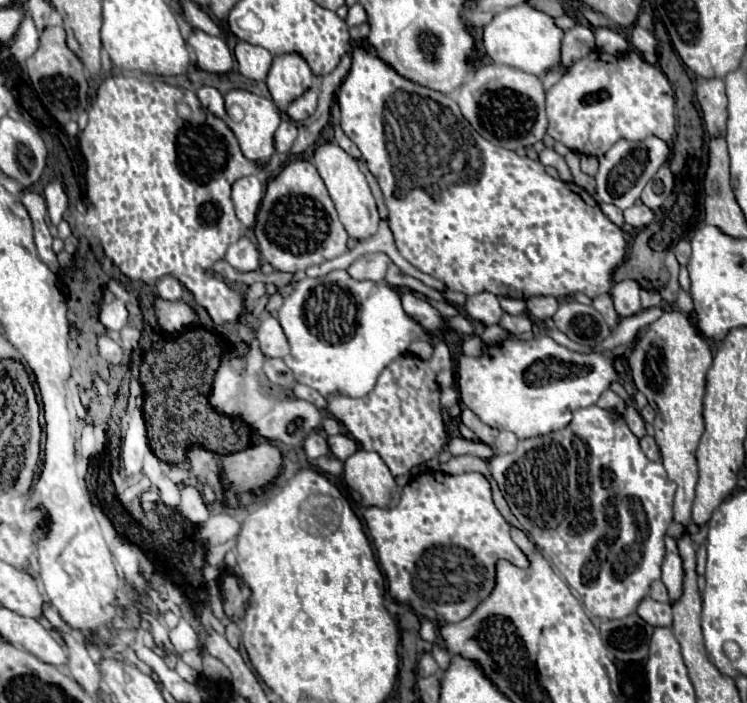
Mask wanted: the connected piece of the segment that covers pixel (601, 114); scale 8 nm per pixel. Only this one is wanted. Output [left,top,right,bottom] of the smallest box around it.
[547,51,675,155]

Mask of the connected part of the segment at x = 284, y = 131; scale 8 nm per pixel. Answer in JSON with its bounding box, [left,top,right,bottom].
[275,119,297,153]

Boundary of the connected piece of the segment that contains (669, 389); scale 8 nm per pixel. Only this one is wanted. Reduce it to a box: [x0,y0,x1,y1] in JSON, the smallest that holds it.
[627,309,713,529]

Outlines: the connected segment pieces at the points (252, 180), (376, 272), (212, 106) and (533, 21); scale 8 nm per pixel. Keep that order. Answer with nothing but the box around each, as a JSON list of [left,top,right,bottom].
[[231,175,265,229],[349,253,391,281],[197,87,225,117],[483,1,563,77]]

